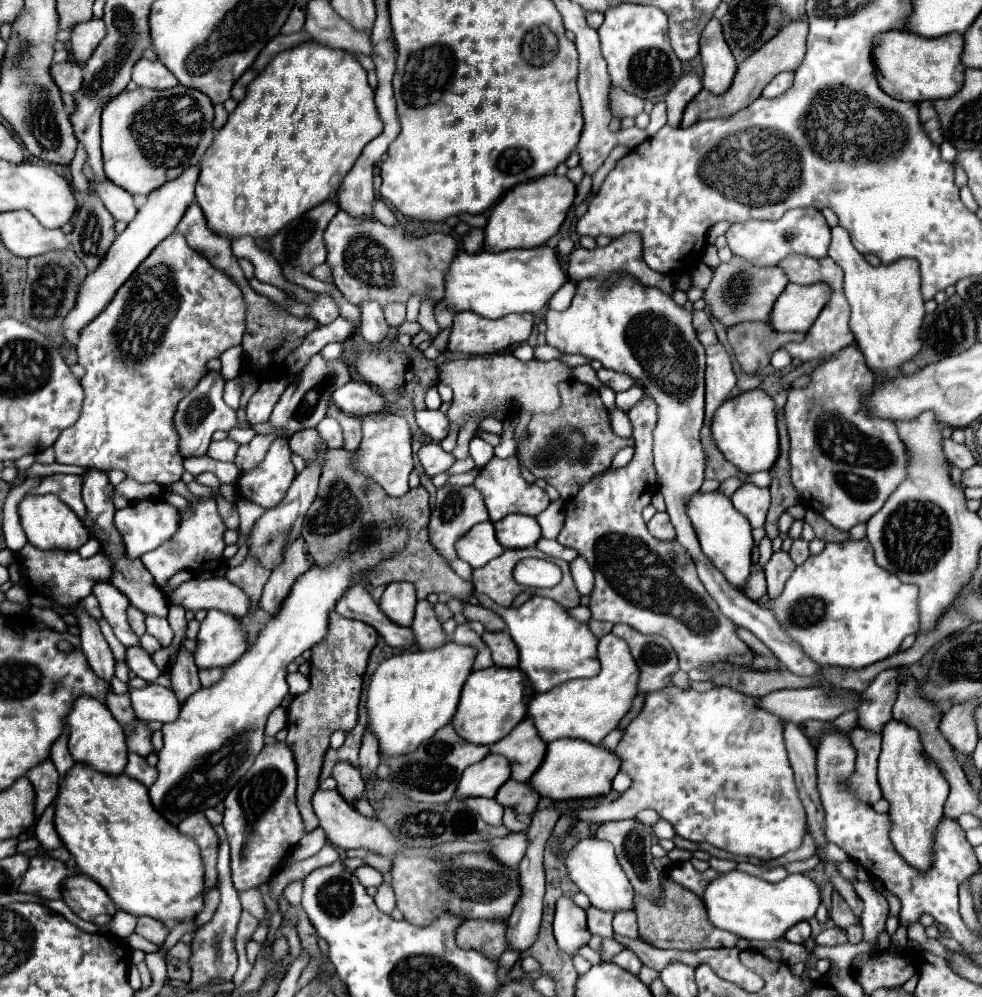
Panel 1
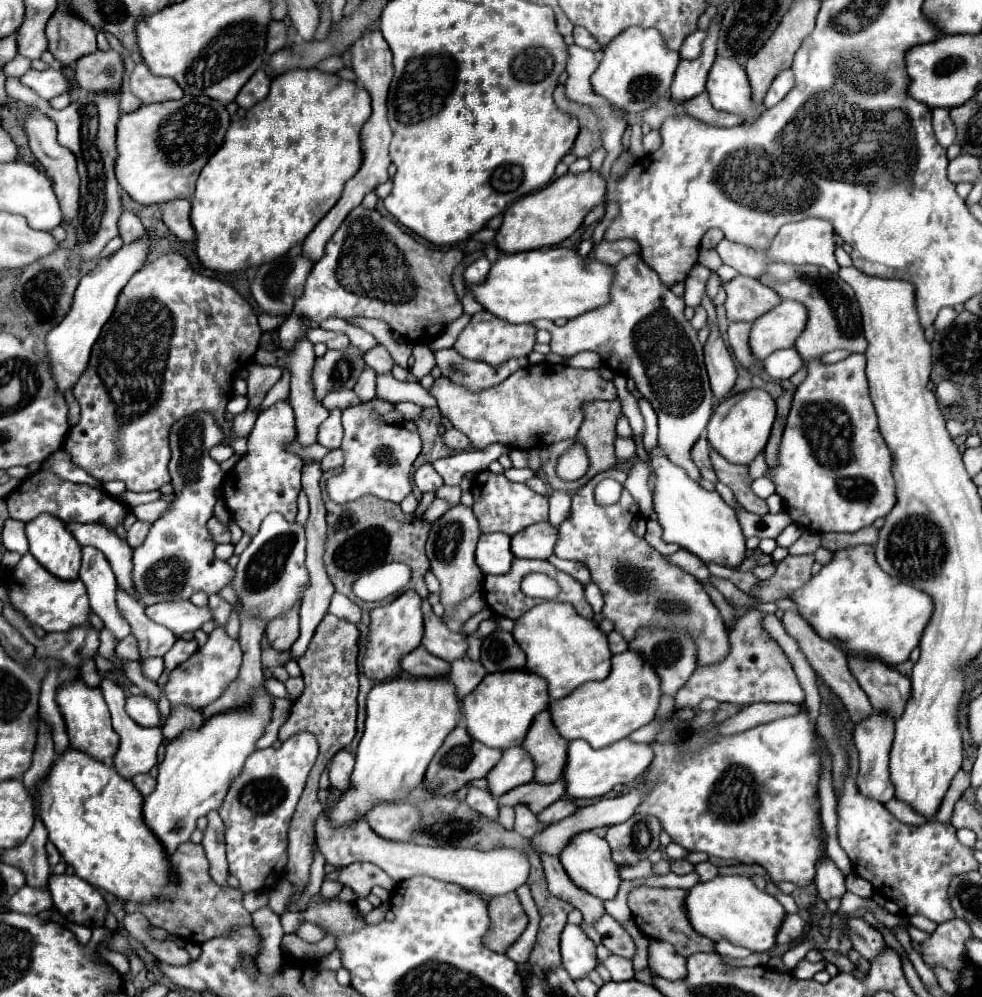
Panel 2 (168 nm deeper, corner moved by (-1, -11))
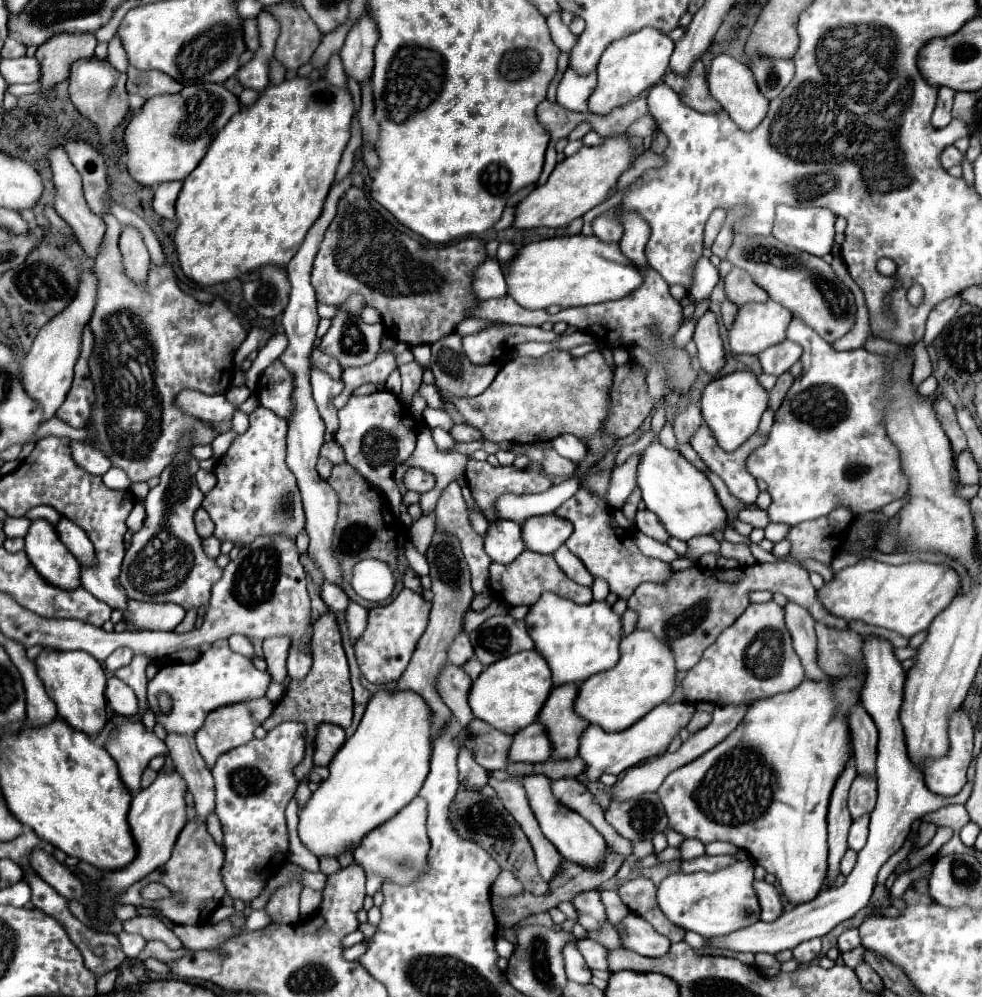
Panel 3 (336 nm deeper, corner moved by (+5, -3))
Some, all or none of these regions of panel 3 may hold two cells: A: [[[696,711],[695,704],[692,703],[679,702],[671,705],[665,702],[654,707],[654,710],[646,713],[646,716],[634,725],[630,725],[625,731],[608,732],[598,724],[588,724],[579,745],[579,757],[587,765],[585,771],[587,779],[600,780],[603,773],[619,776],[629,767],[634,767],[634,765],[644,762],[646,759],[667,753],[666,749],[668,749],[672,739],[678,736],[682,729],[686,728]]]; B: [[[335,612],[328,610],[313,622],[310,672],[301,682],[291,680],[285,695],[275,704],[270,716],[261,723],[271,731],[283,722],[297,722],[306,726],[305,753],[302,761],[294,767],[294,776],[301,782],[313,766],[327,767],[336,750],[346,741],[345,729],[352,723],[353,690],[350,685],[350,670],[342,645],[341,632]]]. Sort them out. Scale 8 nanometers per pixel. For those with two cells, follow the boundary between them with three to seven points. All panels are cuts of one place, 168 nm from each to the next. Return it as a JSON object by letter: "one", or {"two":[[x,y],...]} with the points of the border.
{"A":"one","B":{"two":[[344,729],[332,722],[323,721],[314,730],[312,756],[314,765]]}}

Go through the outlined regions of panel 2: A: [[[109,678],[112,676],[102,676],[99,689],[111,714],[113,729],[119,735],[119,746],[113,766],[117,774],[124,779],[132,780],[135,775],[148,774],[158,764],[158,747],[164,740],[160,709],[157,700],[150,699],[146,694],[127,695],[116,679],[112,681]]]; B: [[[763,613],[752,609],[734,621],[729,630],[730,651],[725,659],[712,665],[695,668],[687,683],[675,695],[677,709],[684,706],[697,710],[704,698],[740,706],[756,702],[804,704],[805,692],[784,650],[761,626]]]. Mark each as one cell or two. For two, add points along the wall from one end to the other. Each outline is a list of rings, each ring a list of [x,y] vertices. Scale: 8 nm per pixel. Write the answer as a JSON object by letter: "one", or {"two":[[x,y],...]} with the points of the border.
{"A":{"two":[[128,695],[124,703],[127,714],[144,727],[158,726],[160,728]]},"B":"one"}

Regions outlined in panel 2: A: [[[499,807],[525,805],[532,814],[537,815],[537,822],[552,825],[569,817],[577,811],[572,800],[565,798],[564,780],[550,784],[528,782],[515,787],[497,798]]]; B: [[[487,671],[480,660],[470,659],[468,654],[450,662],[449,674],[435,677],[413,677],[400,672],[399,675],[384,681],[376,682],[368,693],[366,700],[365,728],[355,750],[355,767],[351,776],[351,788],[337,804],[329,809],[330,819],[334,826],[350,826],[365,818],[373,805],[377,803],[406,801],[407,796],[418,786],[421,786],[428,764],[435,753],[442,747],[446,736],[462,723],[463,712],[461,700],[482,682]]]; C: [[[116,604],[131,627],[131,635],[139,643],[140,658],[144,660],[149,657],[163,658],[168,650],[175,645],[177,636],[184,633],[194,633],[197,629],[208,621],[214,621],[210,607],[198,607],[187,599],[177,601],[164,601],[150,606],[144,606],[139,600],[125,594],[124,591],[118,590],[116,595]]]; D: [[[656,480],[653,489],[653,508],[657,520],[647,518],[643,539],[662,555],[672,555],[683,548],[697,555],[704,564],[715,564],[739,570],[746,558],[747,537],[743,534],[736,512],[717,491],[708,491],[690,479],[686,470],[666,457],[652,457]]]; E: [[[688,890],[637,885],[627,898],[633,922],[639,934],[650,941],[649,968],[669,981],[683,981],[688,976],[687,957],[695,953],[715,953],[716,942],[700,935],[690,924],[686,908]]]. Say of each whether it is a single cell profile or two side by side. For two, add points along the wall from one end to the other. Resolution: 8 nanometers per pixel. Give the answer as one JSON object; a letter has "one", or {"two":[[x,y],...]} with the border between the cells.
{"A":{"two":[[564,798],[559,798],[546,806],[537,815]]},"B":{"two":[[449,674],[455,687],[460,700]]},"C":{"two":[[145,606],[144,611],[153,620],[166,626],[176,636]]},"D":{"two":[[657,520],[662,529],[661,536],[667,542],[675,542],[680,548]]},"E":{"two":[[650,941],[663,940],[669,942],[677,954],[686,958]]}}

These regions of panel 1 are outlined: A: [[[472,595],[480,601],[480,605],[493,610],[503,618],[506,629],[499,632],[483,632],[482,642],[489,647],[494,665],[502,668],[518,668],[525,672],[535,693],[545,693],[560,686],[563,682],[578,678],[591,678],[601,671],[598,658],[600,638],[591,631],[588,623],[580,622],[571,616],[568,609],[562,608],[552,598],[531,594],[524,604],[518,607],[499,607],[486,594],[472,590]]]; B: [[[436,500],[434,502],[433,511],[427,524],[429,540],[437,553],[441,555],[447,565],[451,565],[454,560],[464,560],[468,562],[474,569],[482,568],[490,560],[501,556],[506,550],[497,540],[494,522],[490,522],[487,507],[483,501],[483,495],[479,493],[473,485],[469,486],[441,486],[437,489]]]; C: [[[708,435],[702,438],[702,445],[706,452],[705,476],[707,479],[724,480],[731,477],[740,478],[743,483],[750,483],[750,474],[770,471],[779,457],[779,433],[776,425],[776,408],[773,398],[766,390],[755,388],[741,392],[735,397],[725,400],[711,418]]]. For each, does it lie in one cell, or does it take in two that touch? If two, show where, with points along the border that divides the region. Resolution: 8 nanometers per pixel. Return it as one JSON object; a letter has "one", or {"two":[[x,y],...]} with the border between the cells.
{"A":{"two":[[506,629],[518,651],[518,666]]},"B":{"two":[[489,521],[485,520],[476,523],[455,543],[456,553],[459,558]]},"C":{"two":[[707,435],[721,453],[741,473],[749,475]]}}

